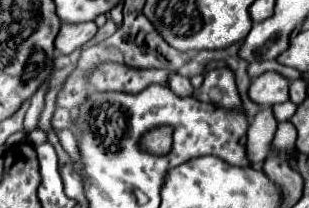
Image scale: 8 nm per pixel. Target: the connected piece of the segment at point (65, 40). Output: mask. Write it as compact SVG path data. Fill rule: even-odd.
M80 22L80 24L62 24L58 36L56 36L56 48L62 54L70 54L76 48L82 48L94 34L96 34L94 22Z

